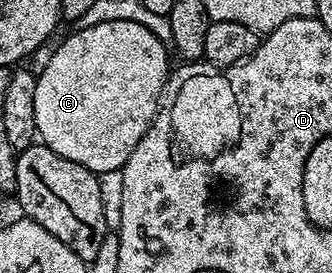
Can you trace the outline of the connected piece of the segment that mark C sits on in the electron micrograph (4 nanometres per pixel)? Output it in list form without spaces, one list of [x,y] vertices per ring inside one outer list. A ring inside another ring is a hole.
[[[113,20],[74,30],[62,45],[55,47],[48,66],[44,66],[44,74],[37,77],[36,126],[41,143],[95,174],[121,170],[158,113],[162,89],[172,71],[166,48],[164,41],[140,26],[140,22]]]

